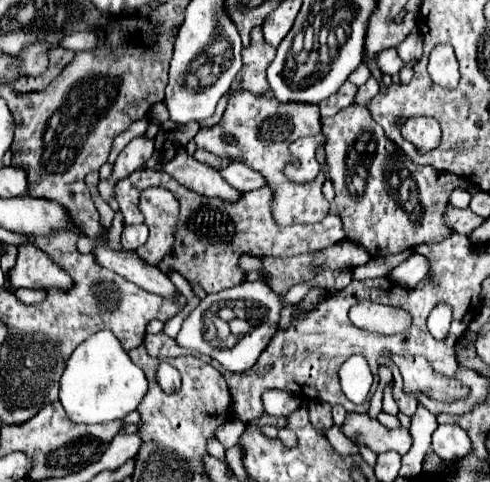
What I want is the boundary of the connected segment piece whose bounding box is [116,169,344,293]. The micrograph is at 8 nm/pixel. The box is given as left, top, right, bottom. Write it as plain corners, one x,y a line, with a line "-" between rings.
140,169
116,185
116,201
120,203
120,211
126,223
144,223
142,213
138,211
138,199
140,193
150,185
170,189
180,203
178,239
174,239
172,251
164,255
158,269
162,273
166,273
168,269
176,269
188,281
200,283
208,293
218,293
222,289
246,281
246,271
242,271
238,265
240,255
292,257
292,255
326,249
344,239
344,231
338,215
328,215
326,219
314,225
278,227
270,215
272,191
268,187
242,193
242,199
238,199
238,203
226,203
224,199
218,197
198,195
196,191
182,187
164,171
154,171
154,169

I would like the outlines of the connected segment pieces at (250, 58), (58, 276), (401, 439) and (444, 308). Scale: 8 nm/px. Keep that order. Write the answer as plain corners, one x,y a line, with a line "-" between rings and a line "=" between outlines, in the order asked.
254,27
250,33
250,45
242,49
242,71
236,75
230,93
252,91
266,93
270,85
266,83
266,67
272,63
276,49
270,47
262,37
262,27
=
32,243
18,247
16,265
8,273
8,281
14,289
70,289
70,275
58,267
44,251
36,249
=
360,413
346,415
342,433
350,441
368,447
374,453
398,451
400,455
404,455
404,453
408,453
408,449
412,445
412,437
410,437
408,429
404,429
404,427
386,429
380,421
370,419
368,415
360,415
=
438,305
430,317
428,317
428,329
436,339
444,339
448,335
450,329
450,321
452,321
452,309
448,305

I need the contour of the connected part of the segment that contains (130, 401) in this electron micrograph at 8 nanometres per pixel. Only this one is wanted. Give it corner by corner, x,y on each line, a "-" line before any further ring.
98,331
76,347
68,359
60,379
60,401
74,423
104,423
124,419
128,413
136,411
146,389
144,371
132,363
118,339
110,331

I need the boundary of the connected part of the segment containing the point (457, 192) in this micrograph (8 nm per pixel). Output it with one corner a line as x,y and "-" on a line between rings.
454,189
452,192
449,203
456,208
468,208
471,201
471,195
467,190

